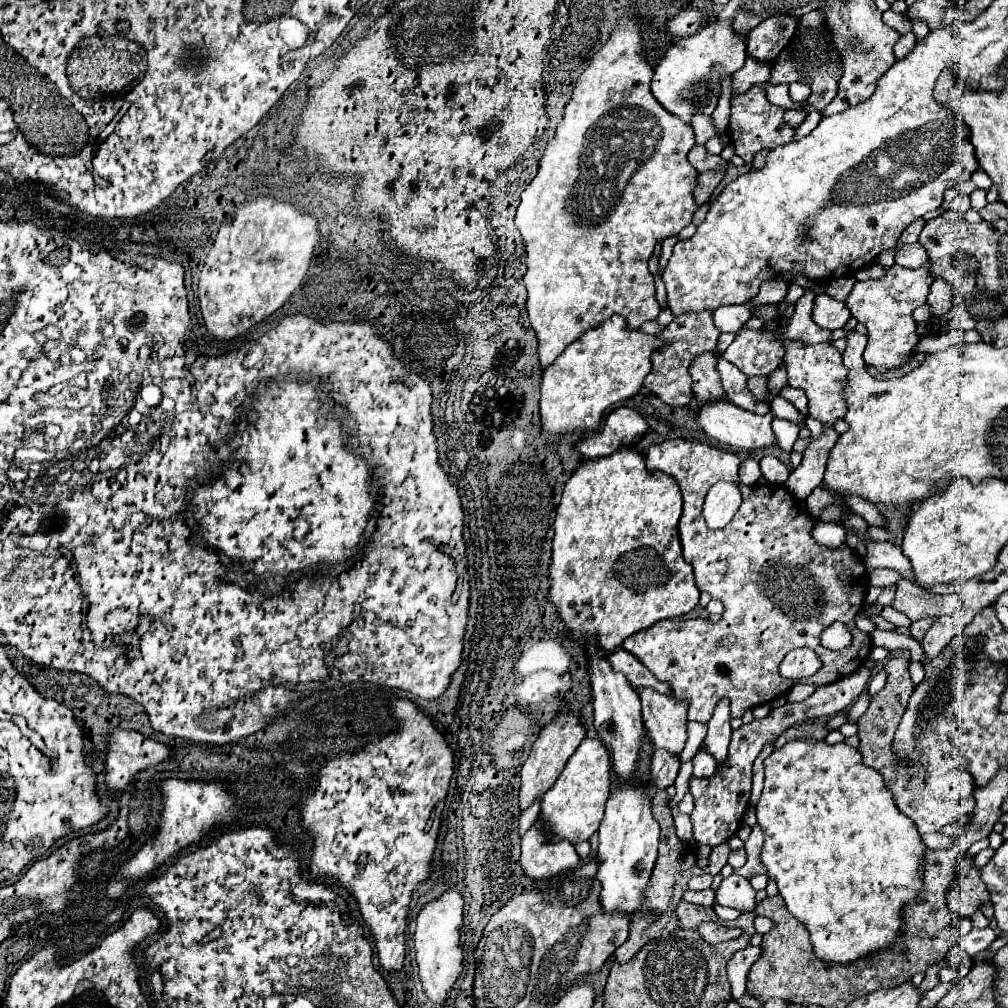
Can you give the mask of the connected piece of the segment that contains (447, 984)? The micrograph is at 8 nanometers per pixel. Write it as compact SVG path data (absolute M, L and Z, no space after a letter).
M450 886L442 896L426 902L416 918L414 948L416 948L416 962L420 968L420 980L426 996L438 1006L444 1004L448 990L462 972L462 946L460 946L462 908L464 908L464 896L456 890L456 886Z

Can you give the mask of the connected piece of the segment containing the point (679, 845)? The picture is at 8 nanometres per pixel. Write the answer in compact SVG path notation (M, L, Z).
M664 790L656 792L656 796L652 798L652 812L654 812L656 822L660 824L660 854L658 854L658 860L656 860L656 866L654 866L654 872L652 872L652 882L650 882L652 890L648 890L646 902L640 908L640 914L636 914L636 922L630 922L630 936L628 936L628 940L614 952L620 964L630 962L630 958L634 958L634 954L644 944L648 944L650 940L660 938L660 936L668 936L670 930L678 928L678 918L676 918L674 910L676 910L678 902L682 900L684 890L688 888L688 880L694 878L694 876L704 874L704 870L696 864L696 856L676 836L674 816L672 816L672 812L670 812L670 808L666 804L666 798L668 796L666 796Z

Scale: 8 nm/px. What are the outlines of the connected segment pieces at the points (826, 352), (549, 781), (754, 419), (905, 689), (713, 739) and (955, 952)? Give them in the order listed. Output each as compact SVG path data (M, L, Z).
M786 342L784 364L788 372L788 386L802 388L808 396L810 418L816 418L818 422L832 426L846 416L848 404L844 398L844 388L848 384L848 368L842 364L842 354L836 348L832 348L832 344L802 346L798 342Z
M560 714L548 726L542 728L542 732L538 734L538 738L530 750L530 756L524 762L522 772L520 772L520 794L518 794L520 812L524 812L528 806L532 806L536 800L540 800L554 786L566 760L574 754L574 750L578 748L578 744L582 742L584 736L586 736L586 730L580 724L576 714Z
M716 400L716 402L706 402L704 406L698 408L696 412L696 424L714 440L718 440L720 444L728 444L728 446L736 446L736 448L764 448L776 442L774 432L772 432L772 414L766 416L758 416L754 412L748 412L744 408L738 408L736 404L728 402L728 400Z
M892 658L884 666L884 670L886 670L886 676L888 676L886 678L886 686L870 700L868 710L858 720L858 738L860 738L858 750L862 754L862 762L866 766L878 770L878 772L894 764L892 752L890 752L890 742L892 742L894 730L898 726L896 720L900 720L900 716L904 714L906 704L908 704L908 698L910 698L910 694L914 690L914 684L912 684L910 674L908 674L908 660L904 660L904 658Z
M722 698L716 708L714 716L708 722L708 734L702 742L702 748L706 748L718 762L726 760L726 752L730 744L730 702L728 698Z
M952 946L952 950L950 950L948 956L946 956L946 962L948 962L954 970L960 970L960 968L966 970L966 966L968 966L968 968L972 966L972 960L968 958L968 954L964 954L964 950L960 950L958 946Z

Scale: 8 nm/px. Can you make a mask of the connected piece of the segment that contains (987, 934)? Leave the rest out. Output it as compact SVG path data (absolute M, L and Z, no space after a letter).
M988 926L988 928L984 928L984 930L976 930L976 928L972 928L966 936L962 936L960 938L960 948L964 948L972 958L978 954L978 952L982 952L982 950L986 950L992 942L994 942L994 938L996 938L996 934L994 934L994 930Z

